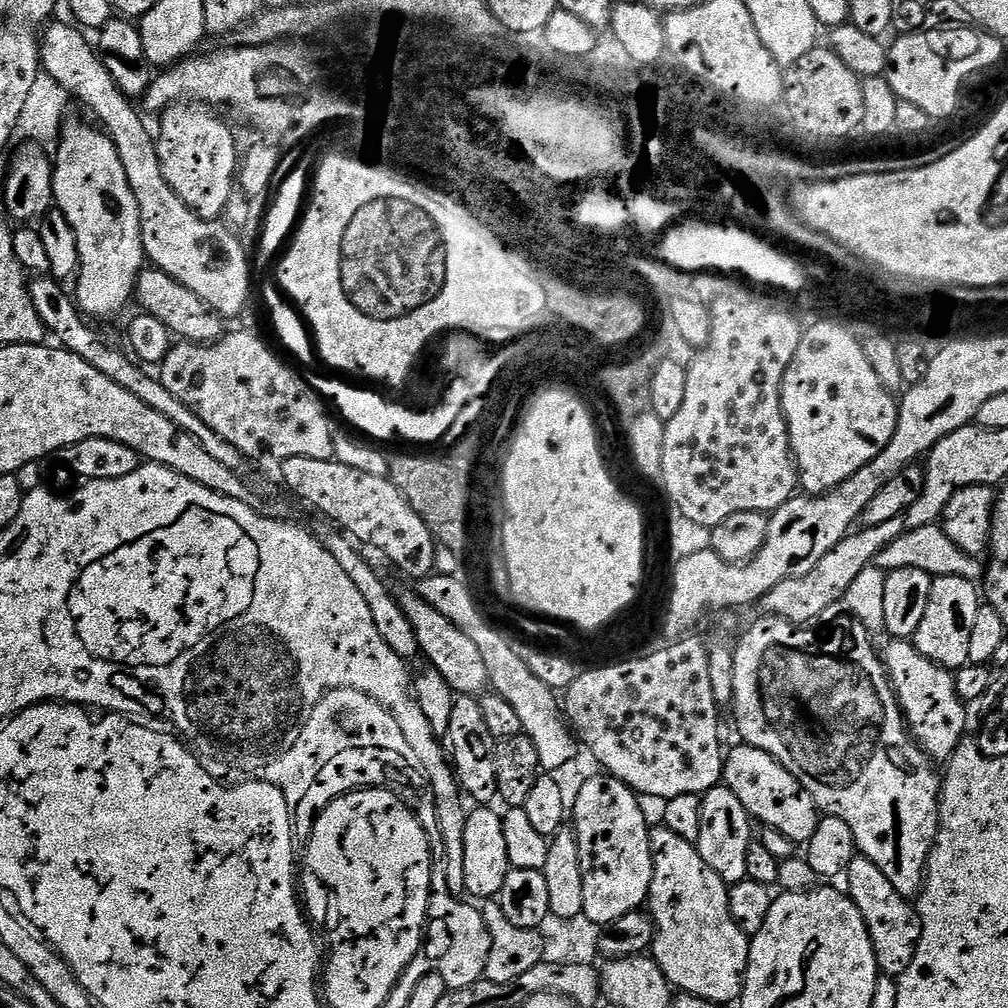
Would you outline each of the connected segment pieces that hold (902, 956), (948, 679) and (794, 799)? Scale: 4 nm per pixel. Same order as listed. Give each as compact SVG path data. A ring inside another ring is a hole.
M859 854L852 857L846 873L846 891L858 906L862 918L868 927L872 945L876 951L876 965L886 976L898 978L910 966L914 954L918 950L918 942L922 934L920 913L910 905L909 897L898 894L894 886L890 886L890 878L878 870L874 862Z
M888 638L885 641L884 652L882 648L884 669L916 743L933 761L947 762L968 728L968 712L964 709L967 707L956 689L955 675L942 665L930 662L930 658L922 655L908 640Z
M743 742L727 753L726 780L732 793L740 799L749 816L769 824L788 840L797 840L800 846L807 845L822 818L816 801L798 782L790 770L786 770L764 748L755 748Z

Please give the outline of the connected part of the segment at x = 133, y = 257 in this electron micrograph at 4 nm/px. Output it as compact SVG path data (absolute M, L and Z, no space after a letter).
M99 127L96 128L84 128L81 132L68 132L65 134L64 141L61 142L60 149L56 152L56 160L54 159L54 171L52 173L53 194L55 196L55 207L66 218L66 222L70 222L78 242L78 254L80 255L81 263L78 269L80 285L77 286L76 292L74 291L74 300L78 305L79 311L84 314L89 312L92 316L116 316L128 303L133 303L136 285L140 279L141 271L145 267L146 257L144 254L144 243L140 237L140 207L136 201L134 190L126 178L126 170L122 166L122 158L116 149L116 143L112 141L107 131L101 130Z

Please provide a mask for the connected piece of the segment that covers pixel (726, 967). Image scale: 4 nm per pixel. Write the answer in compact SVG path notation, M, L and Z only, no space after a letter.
M663 826L653 827L652 834L652 890L650 893L650 914L656 921L656 939L652 942L650 949L651 955L654 957L661 970L666 974L668 983L673 989L679 990L681 993L697 996L703 1000L714 1002L717 1006L724 1006L731 1002L739 1001L740 996L744 993L744 975L748 969L748 949L750 947L749 933L736 925L734 918L730 914L730 906L728 905L728 890L729 885L724 883L724 879L718 874L714 874L714 870L710 870L710 866L706 866L706 862L702 862L702 858L698 854L695 843L686 838L682 838L678 834L674 834L669 828Z

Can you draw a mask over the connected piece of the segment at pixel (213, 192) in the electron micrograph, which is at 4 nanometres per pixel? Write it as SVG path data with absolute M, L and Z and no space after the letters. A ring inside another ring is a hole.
M196 102L173 104L159 117L160 136L156 140L156 153L162 166L166 182L178 194L185 206L198 213L203 220L223 217L224 207L230 198L232 189L238 180L238 162L236 164L236 140L232 132L219 120L215 111Z

